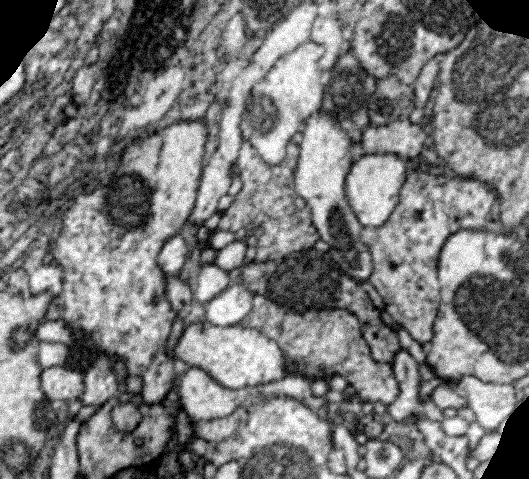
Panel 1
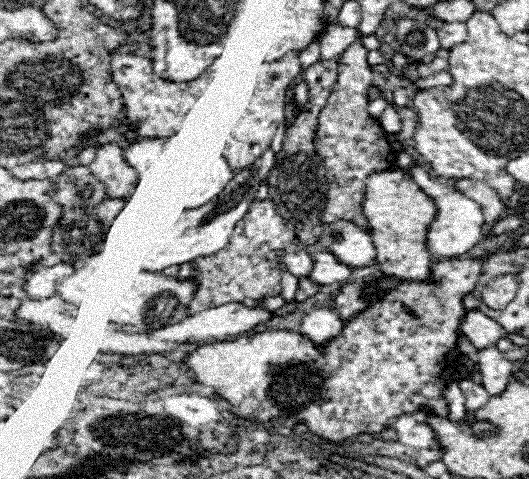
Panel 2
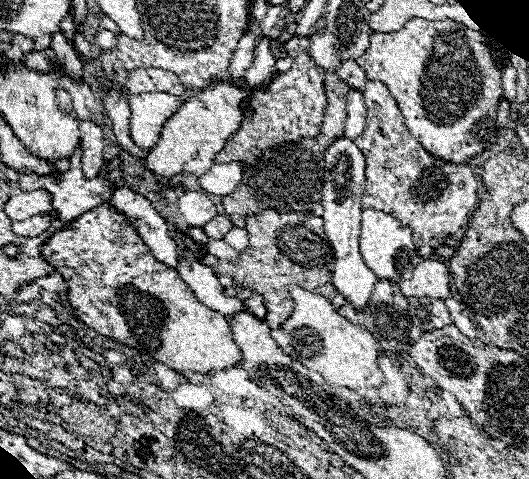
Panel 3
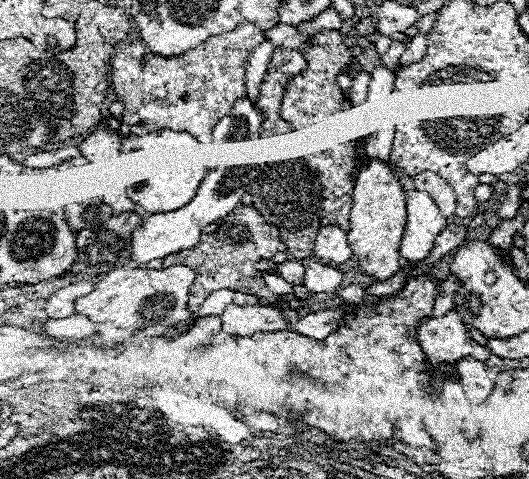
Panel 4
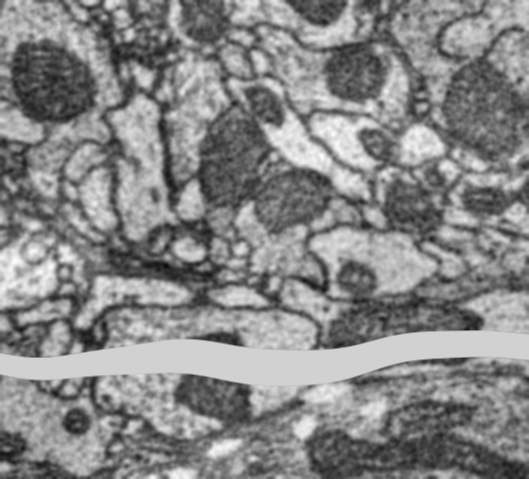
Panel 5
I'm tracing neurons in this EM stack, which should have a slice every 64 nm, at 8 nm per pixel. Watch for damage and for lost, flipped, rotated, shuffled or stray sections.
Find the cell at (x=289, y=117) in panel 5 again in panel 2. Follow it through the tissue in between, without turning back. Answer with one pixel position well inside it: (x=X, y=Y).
(x=204, y=231)

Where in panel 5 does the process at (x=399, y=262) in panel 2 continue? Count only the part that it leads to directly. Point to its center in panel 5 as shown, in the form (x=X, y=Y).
(x=142, y=200)

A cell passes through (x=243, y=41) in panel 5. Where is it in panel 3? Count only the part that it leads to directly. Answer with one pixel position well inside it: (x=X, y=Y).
(x=351, y=73)

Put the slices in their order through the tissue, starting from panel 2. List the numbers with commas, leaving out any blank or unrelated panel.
2, 1, 4, 3, 5

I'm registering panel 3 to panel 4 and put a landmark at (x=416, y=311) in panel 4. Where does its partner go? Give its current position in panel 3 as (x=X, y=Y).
(x=106, y=184)

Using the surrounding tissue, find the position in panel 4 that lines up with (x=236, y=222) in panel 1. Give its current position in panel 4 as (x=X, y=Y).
(x=256, y=281)

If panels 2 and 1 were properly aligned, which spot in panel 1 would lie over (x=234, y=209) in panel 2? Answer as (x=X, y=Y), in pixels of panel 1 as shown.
(x=322, y=211)

